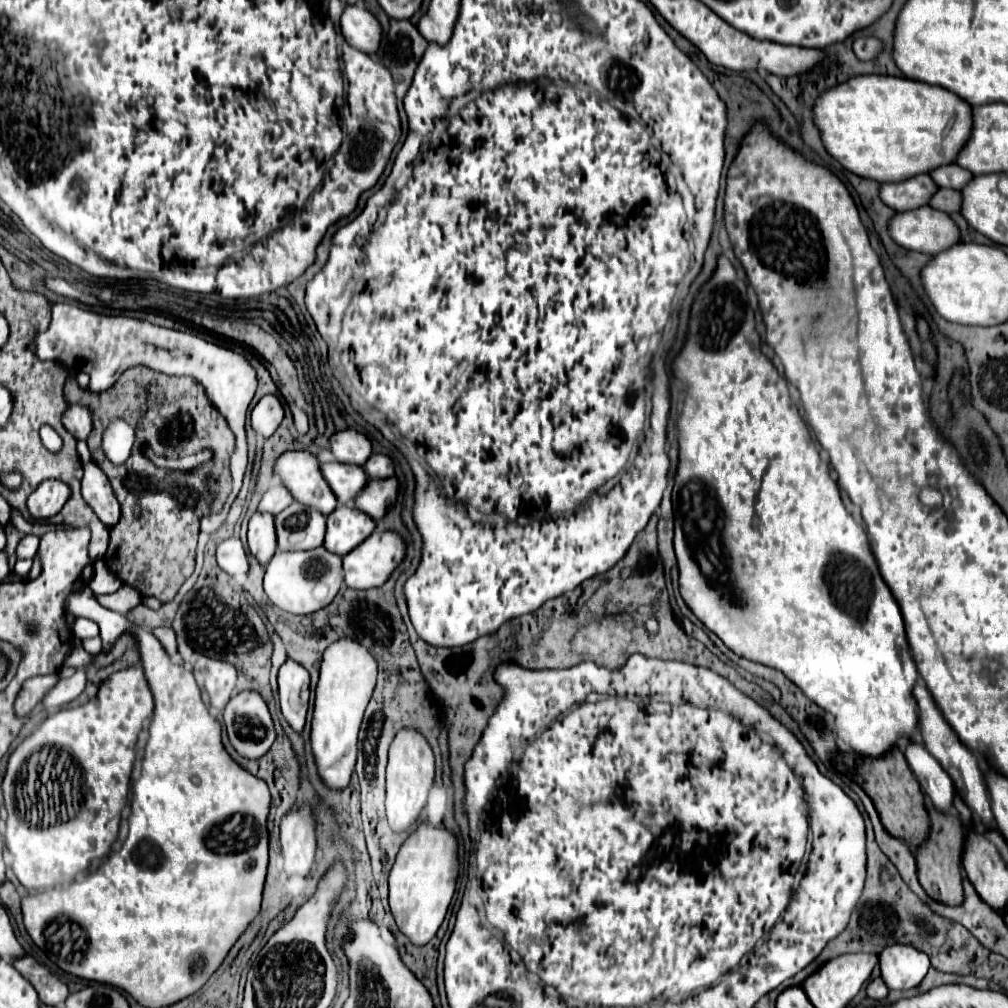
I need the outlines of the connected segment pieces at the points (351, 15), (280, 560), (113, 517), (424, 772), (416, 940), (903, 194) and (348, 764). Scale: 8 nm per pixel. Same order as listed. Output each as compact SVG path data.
M361 4L347 6L341 16L341 32L349 46L365 54L375 54L381 44L379 20Z
M319 546L303 552L277 552L267 564L265 572L265 594L269 600L291 614L311 614L333 602L339 588L343 586L341 556Z
M93 462L83 465L81 494L103 524L107 524L109 528L113 524L117 524L119 514L121 514L119 502L113 494L113 488L111 488L107 476Z
M401 728L389 746L387 764L387 820L397 832L413 828L427 802L427 794L433 784L435 756L427 738L415 728Z
M421 822L397 852L393 870L389 874L389 906L399 930L417 946L427 944L441 922L457 888L459 856L457 838L445 826Z
M929 174L913 176L905 182L881 184L881 200L897 212L907 212L909 208L921 208L929 204L929 196L937 192L937 184Z
M335 640L321 660L321 676L315 690L315 710L311 724L311 748L319 766L319 774L331 788L345 788L357 760L357 734L363 712L371 700L377 680L377 660L367 648L355 640Z

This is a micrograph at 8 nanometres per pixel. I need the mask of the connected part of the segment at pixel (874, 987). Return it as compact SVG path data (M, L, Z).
M875 978L867 984L867 996L873 1000L883 1000L887 996L887 992L889 992L889 988L885 986L885 982L881 978Z

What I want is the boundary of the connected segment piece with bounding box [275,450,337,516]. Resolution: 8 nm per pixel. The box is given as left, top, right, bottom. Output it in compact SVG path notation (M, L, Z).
M285 452L275 466L275 472L281 476L283 484L289 488L291 496L311 508L317 508L321 514L329 516L337 498L325 478L321 476L321 462L311 452Z

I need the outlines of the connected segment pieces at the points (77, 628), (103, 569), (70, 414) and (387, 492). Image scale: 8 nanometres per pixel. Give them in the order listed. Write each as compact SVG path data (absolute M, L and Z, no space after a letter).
M76 618L72 631L77 638L93 638L93 636L99 636L99 626L93 620L87 620L87 618Z
M97 560L93 564L93 578L89 582L89 588L95 594L111 594L111 592L117 592L121 586L123 586L121 580L117 580L117 576L113 576L113 572L109 572L109 568L103 560Z
M80 404L69 405L62 416L64 427L77 438L87 440L93 430L91 412L88 407Z
M397 478L369 480L367 486L355 498L355 508L369 514L373 520L379 520L389 512L389 508L397 500L397 492L399 492Z

